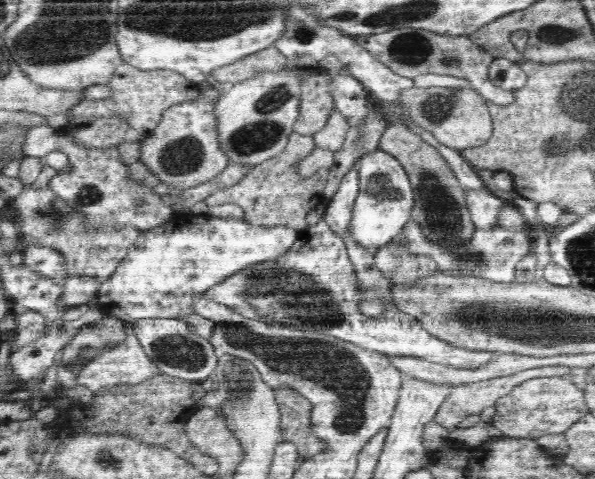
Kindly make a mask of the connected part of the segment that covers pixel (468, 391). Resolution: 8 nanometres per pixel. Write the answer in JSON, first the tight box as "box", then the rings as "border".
{"box":[434,365,571,431],"border":[[[550,365],[544,367],[536,367],[534,369],[526,369],[524,371],[518,371],[518,373],[512,373],[512,375],[504,375],[504,377],[496,377],[494,379],[488,379],[484,381],[476,381],[476,383],[462,383],[462,385],[456,385],[451,388],[450,393],[445,397],[442,402],[434,421],[442,427],[446,427],[452,431],[470,415],[479,415],[486,409],[486,407],[492,407],[496,401],[504,395],[508,395],[514,387],[524,383],[529,379],[536,379],[538,377],[567,377],[571,368],[565,365]]]}

